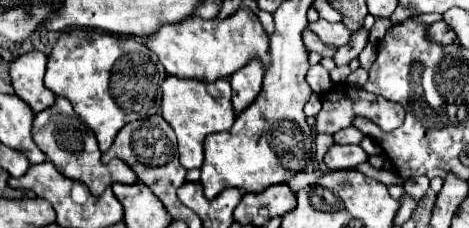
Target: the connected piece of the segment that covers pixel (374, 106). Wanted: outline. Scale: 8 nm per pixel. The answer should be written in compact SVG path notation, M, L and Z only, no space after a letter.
M338 83L328 95L322 97L322 111L316 115L316 131L318 133L336 133L340 129L350 127L356 117L366 117L366 119L374 121L376 125L380 125L384 131L392 131L404 123L406 111L402 105L392 103L392 101L378 97L378 95L366 93L360 87L354 87L348 83Z

